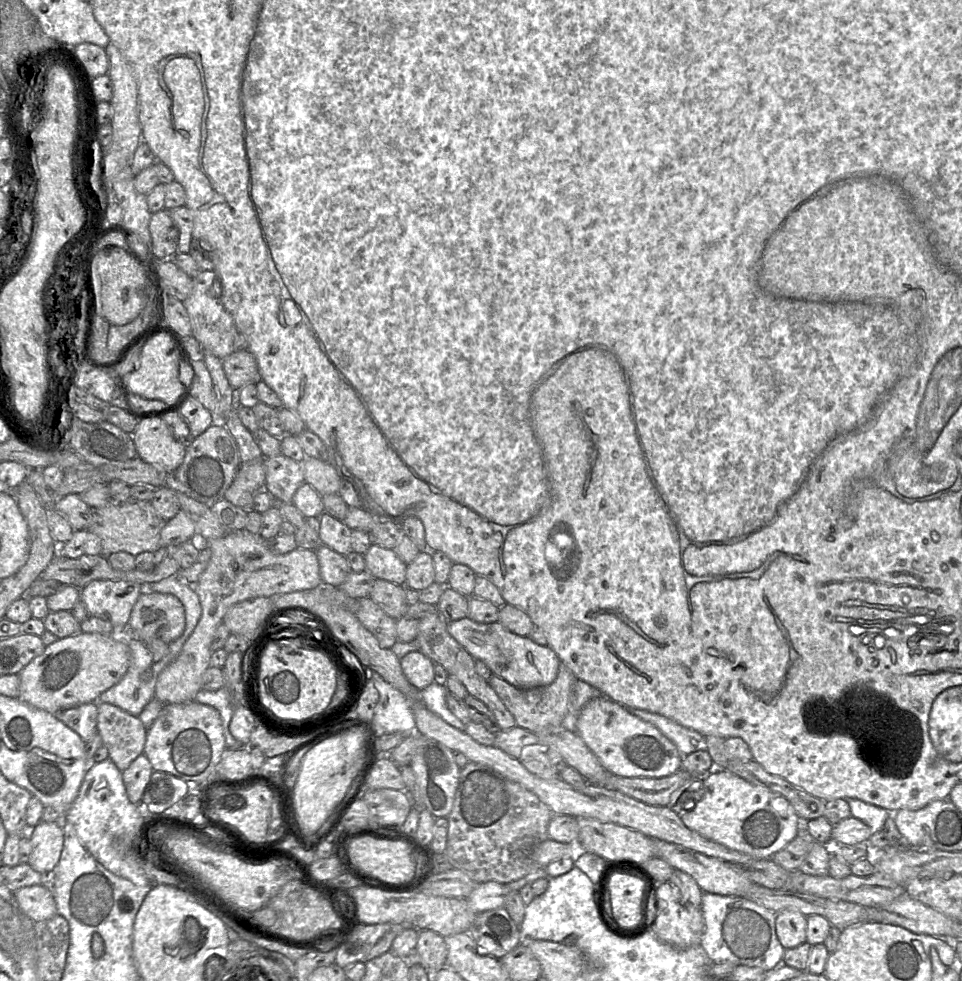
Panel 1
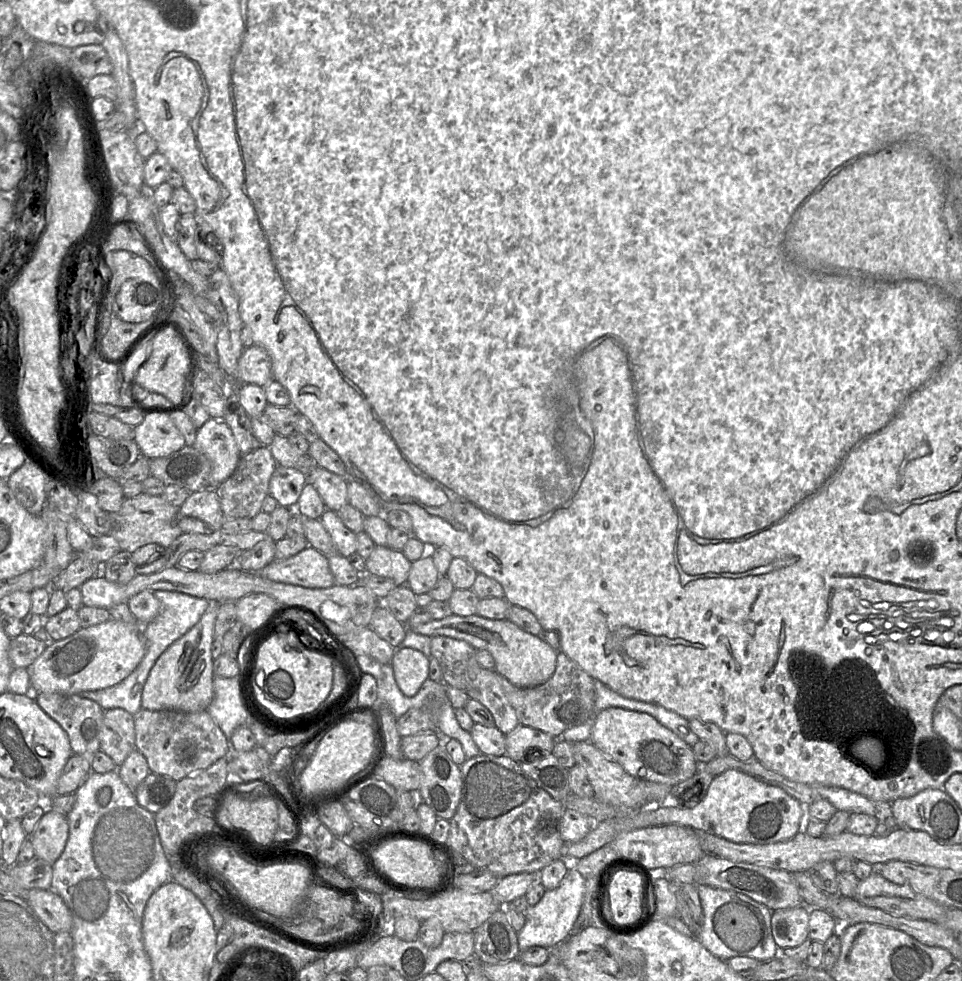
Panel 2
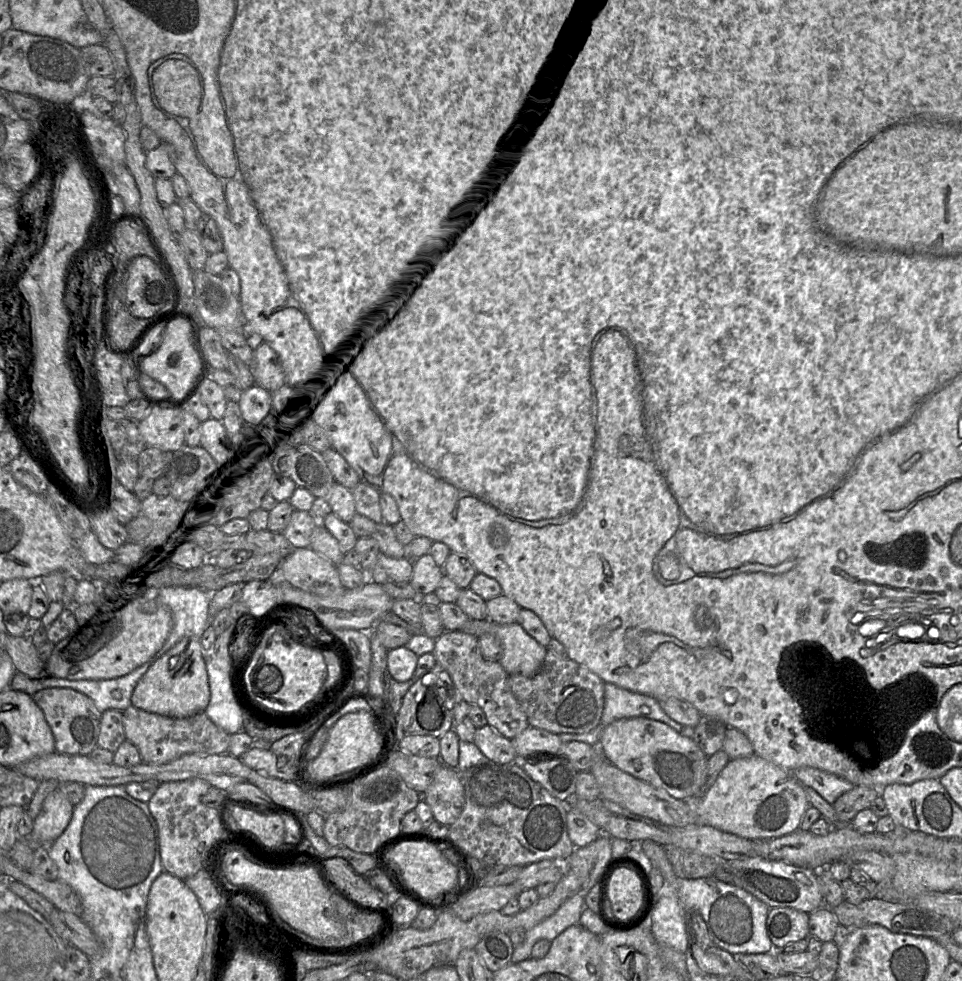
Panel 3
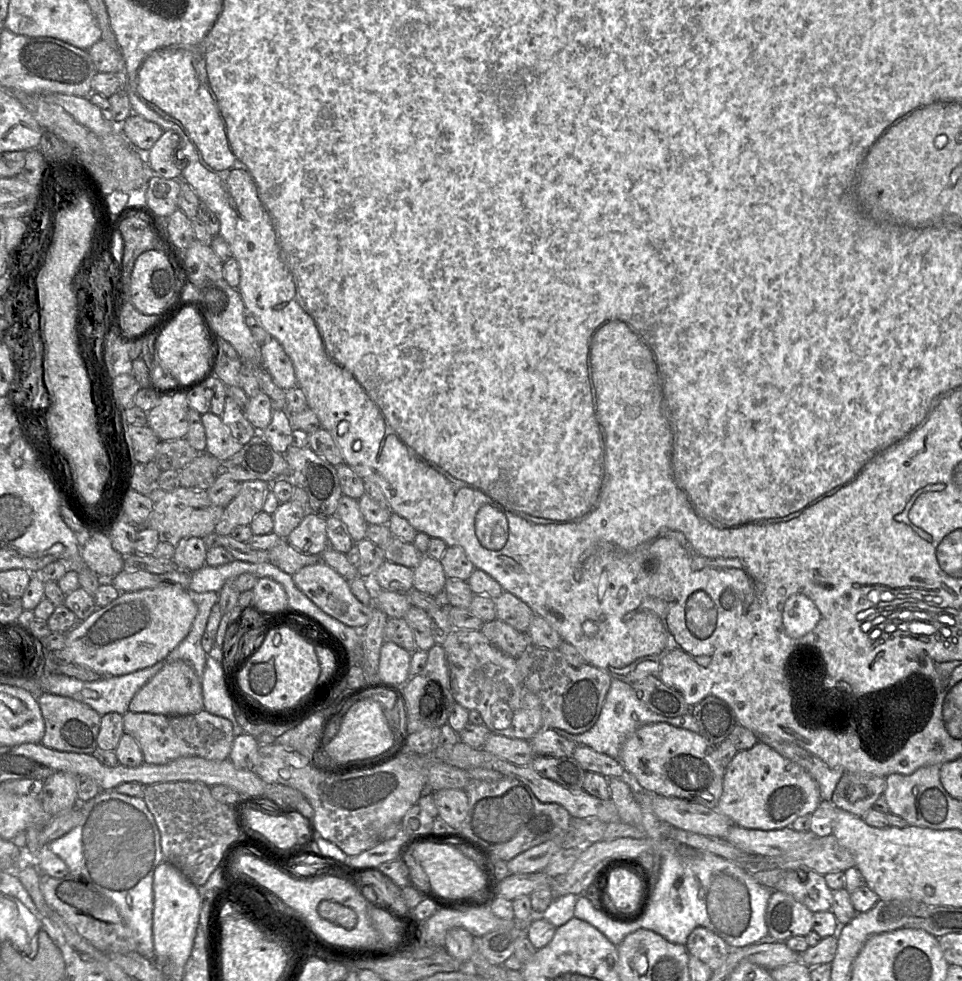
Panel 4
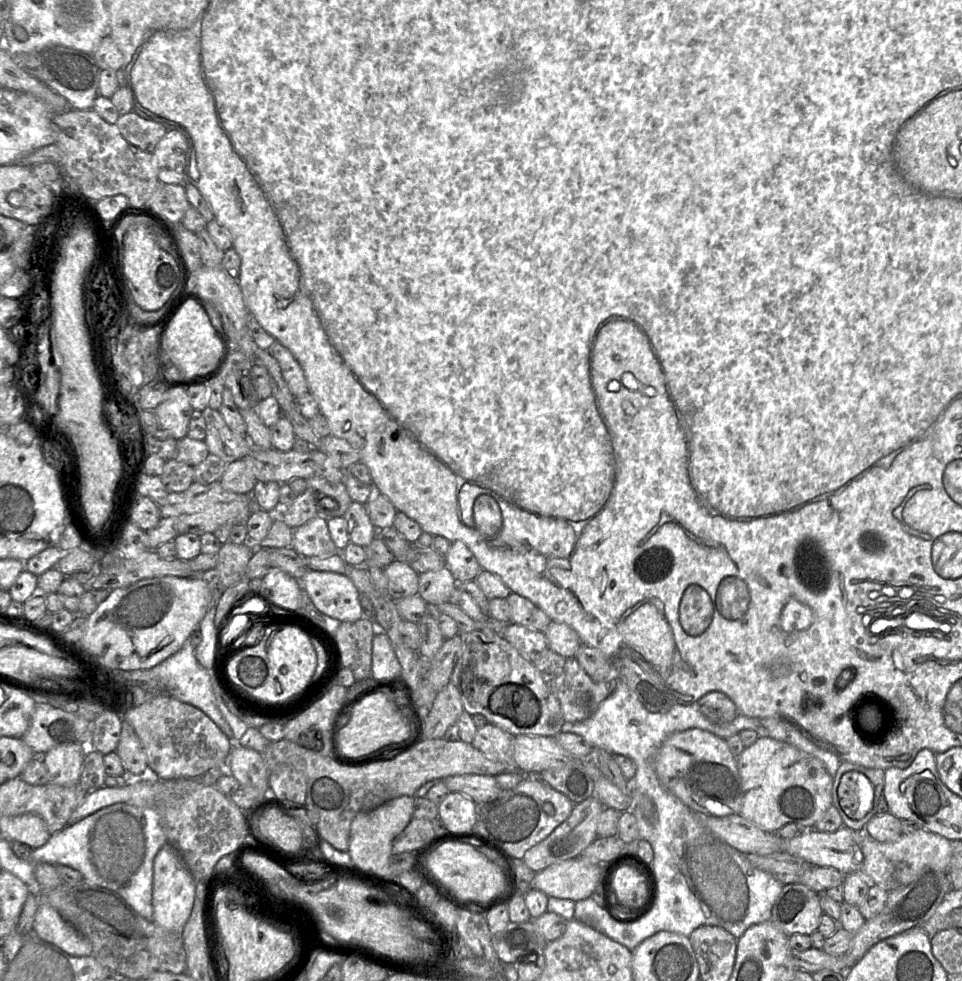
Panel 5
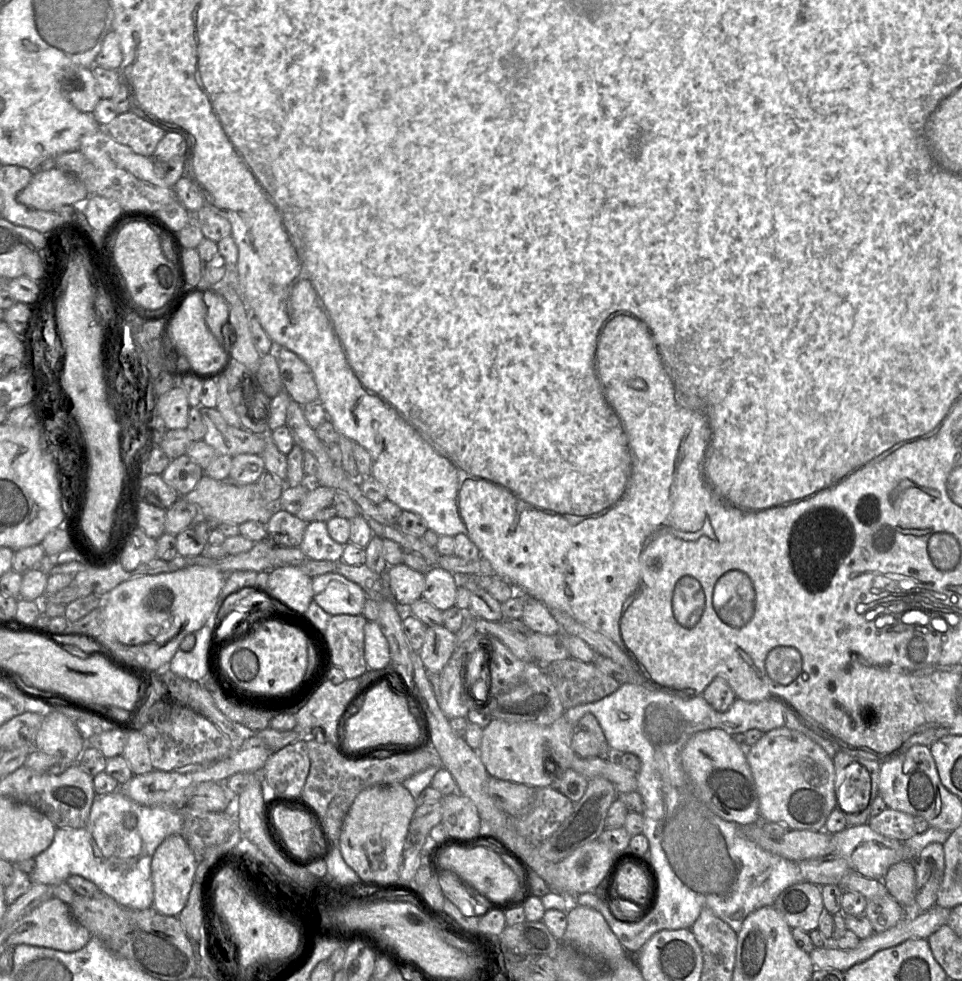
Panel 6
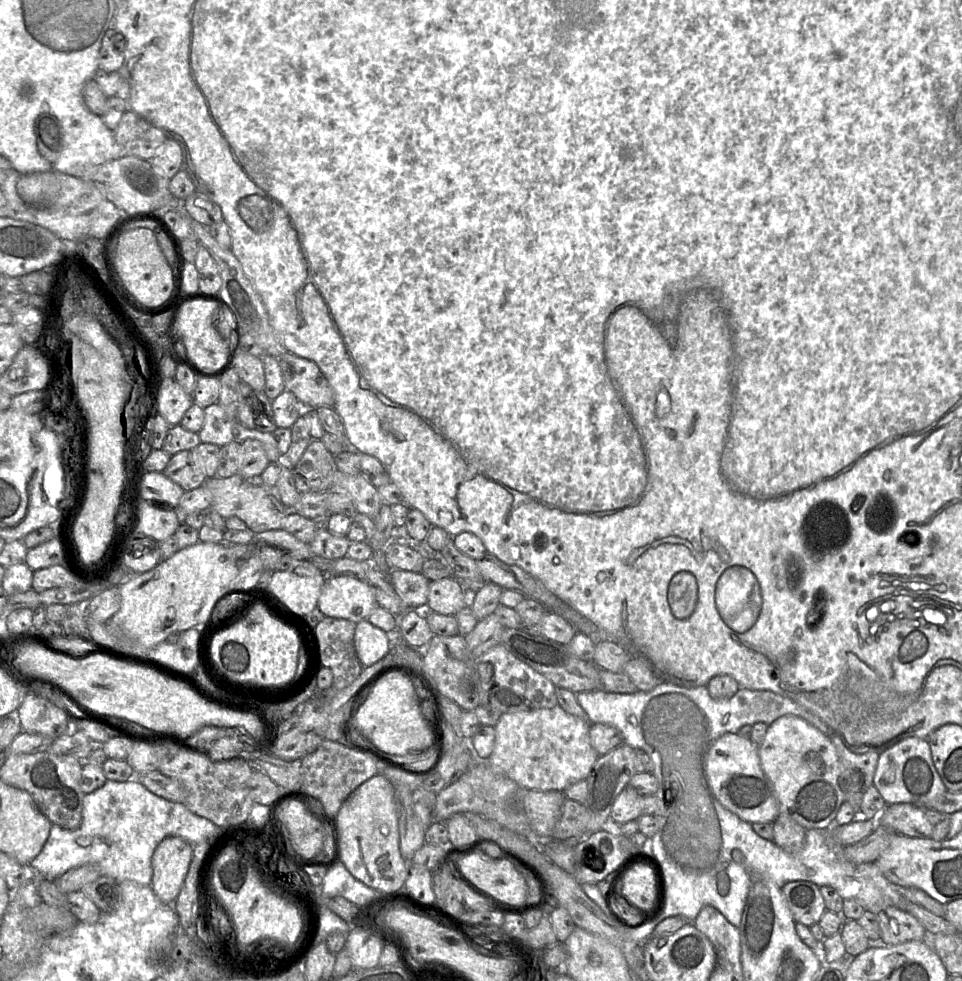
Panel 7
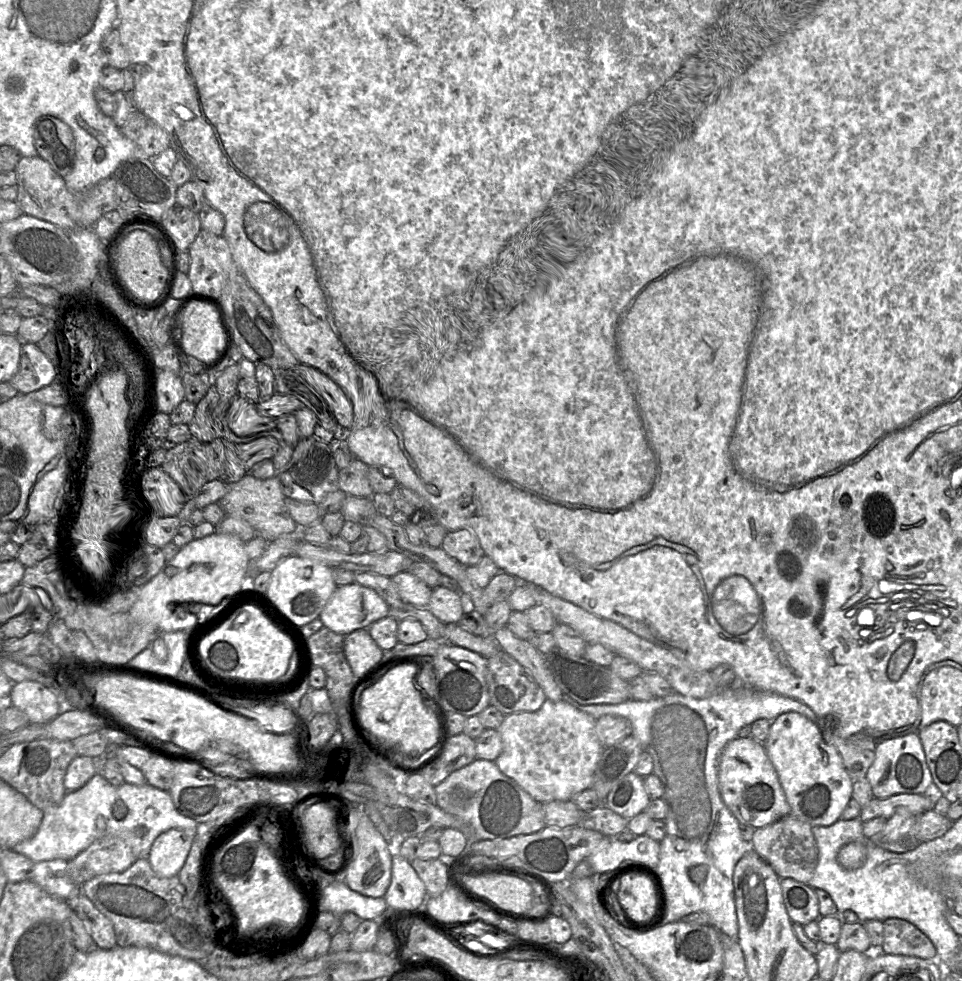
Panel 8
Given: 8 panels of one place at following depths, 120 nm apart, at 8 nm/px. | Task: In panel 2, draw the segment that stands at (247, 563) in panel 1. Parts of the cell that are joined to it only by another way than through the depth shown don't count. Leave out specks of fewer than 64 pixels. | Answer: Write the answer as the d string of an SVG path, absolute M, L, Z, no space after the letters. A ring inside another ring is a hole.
M308 546L287 559L274 560L260 571L248 572L283 584L313 589L325 589L335 585L328 564L328 556ZM209 602L199 622L160 655L145 682L141 708L151 711L176 710L185 713L206 711L214 698L214 659L211 648L219 605L217 602Z

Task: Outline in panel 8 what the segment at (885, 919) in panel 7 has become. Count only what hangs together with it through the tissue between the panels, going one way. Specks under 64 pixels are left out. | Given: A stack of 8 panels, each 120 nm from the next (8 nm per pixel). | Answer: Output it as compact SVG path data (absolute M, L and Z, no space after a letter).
M889 918L883 924L884 941L881 952L884 954L937 959L934 944L914 924L899 918Z

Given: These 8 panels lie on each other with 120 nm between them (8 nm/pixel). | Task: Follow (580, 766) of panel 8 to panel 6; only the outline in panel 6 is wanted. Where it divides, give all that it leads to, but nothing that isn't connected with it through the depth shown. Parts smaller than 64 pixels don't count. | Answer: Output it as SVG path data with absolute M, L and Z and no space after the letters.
M563 715L551 725L509 723L493 718L483 729L478 753L490 777L533 788L548 787L561 772L571 768L576 753L571 740L576 727Z

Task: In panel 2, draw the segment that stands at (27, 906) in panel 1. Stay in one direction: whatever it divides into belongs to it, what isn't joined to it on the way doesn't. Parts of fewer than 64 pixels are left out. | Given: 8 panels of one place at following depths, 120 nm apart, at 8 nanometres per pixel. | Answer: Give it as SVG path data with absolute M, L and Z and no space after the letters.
M30 889L25 900L53 934L72 931L71 912L53 889Z

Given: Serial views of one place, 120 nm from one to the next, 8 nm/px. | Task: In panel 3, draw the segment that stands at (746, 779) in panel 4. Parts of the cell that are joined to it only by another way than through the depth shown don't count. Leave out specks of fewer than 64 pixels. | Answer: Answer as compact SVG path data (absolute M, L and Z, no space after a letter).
M755 754L729 760L712 786L693 801L698 823L749 840L773 839L795 832L810 806L804 786L791 771Z

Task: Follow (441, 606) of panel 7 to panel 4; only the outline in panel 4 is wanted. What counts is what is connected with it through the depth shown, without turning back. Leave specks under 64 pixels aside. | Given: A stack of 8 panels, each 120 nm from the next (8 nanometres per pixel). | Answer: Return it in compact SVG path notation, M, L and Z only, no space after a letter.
M427 554L423 555L413 572L414 589L431 597L443 591L448 579L441 562Z

